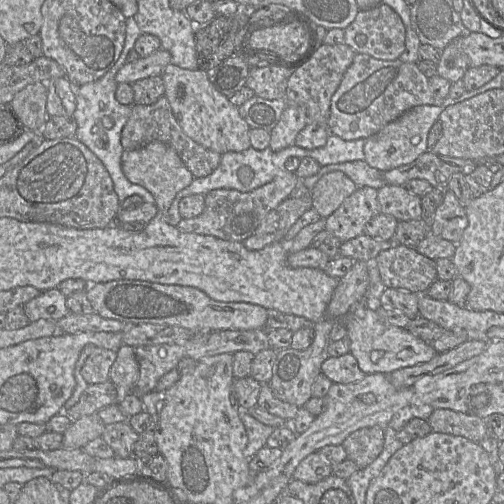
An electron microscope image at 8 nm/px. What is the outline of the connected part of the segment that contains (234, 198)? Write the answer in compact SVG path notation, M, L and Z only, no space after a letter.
M289 172L275 178L273 181L243 193L233 189L216 189L205 195L205 208L194 218L181 219L177 227L188 233L213 236L222 240L243 243L260 225L265 216L279 204L290 197L299 178L295 173Z

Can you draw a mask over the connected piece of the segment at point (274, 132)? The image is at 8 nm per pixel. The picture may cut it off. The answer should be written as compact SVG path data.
M288 104L277 125L269 132L272 151L279 152L295 145L299 132L307 125L305 108Z

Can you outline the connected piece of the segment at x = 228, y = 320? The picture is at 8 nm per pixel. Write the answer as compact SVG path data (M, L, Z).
M122 279L89 284L85 292L92 307L100 316L126 324L171 325L193 332L212 332L264 329L268 318L268 311L261 306L244 302L217 301L190 286Z

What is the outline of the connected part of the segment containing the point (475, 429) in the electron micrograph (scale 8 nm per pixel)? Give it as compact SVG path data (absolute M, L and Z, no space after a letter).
M434 409L428 423L434 432L462 436L476 443L492 436L485 419L450 409Z

